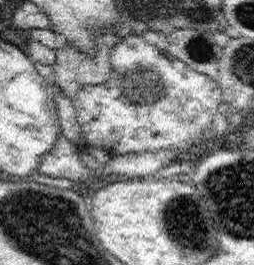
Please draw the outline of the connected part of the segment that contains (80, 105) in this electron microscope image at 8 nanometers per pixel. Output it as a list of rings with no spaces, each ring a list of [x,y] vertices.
[[[126,35],[110,50],[110,79],[100,85],[84,85],[71,100],[83,132],[82,148],[102,147],[112,155],[160,152],[174,148],[182,152],[193,146],[209,142],[214,115],[223,101],[219,85],[211,77],[190,69],[186,63],[174,58],[168,51],[158,51],[148,45],[140,35]]]

